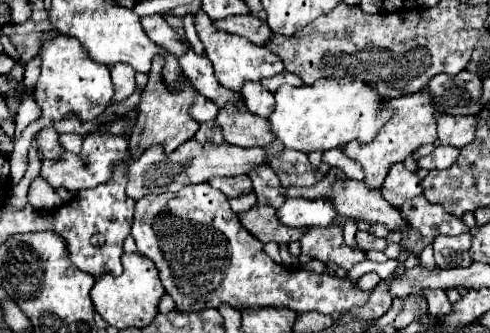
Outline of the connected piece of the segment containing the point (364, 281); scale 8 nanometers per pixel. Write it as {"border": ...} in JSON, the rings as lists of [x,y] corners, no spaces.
{"border":[[[367,273],[367,275],[363,275],[363,277],[357,281],[357,287],[359,287],[359,289],[367,289],[367,291],[371,291],[371,289],[377,287],[379,281],[381,281],[381,277],[379,277],[377,273]]]}

